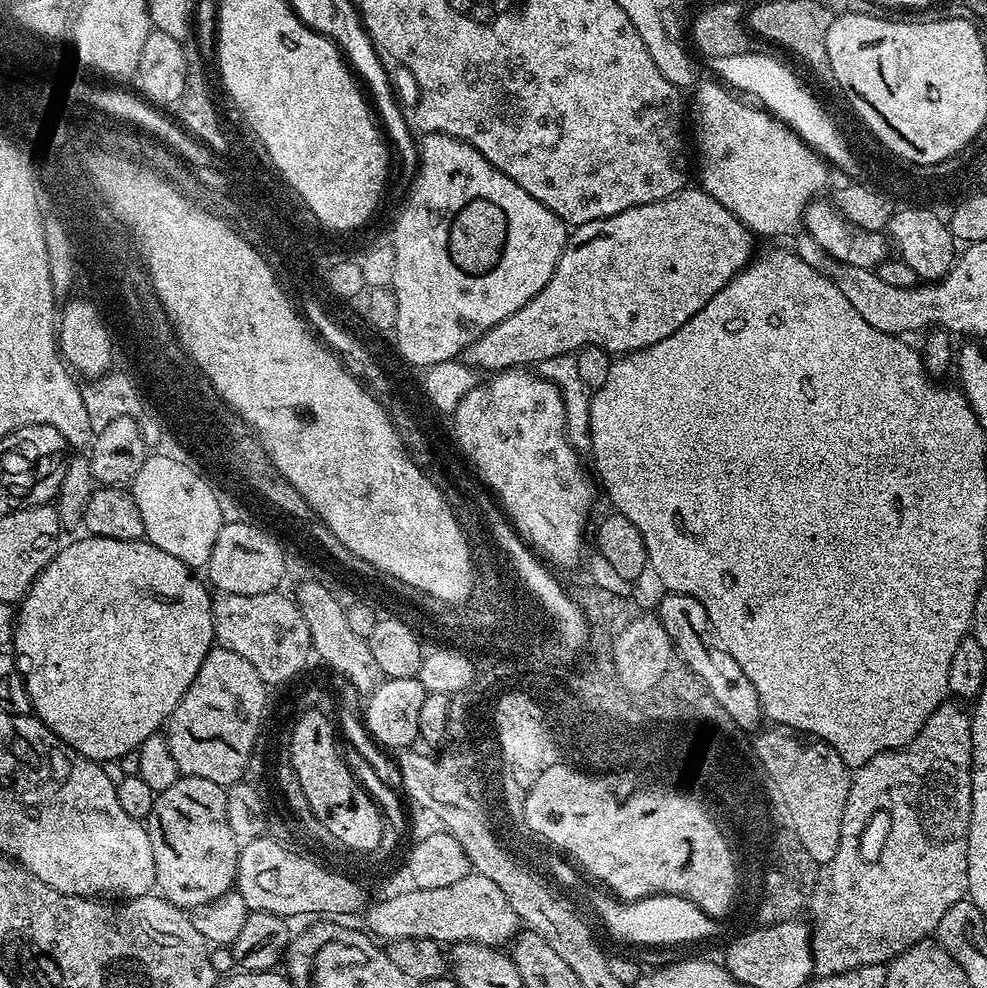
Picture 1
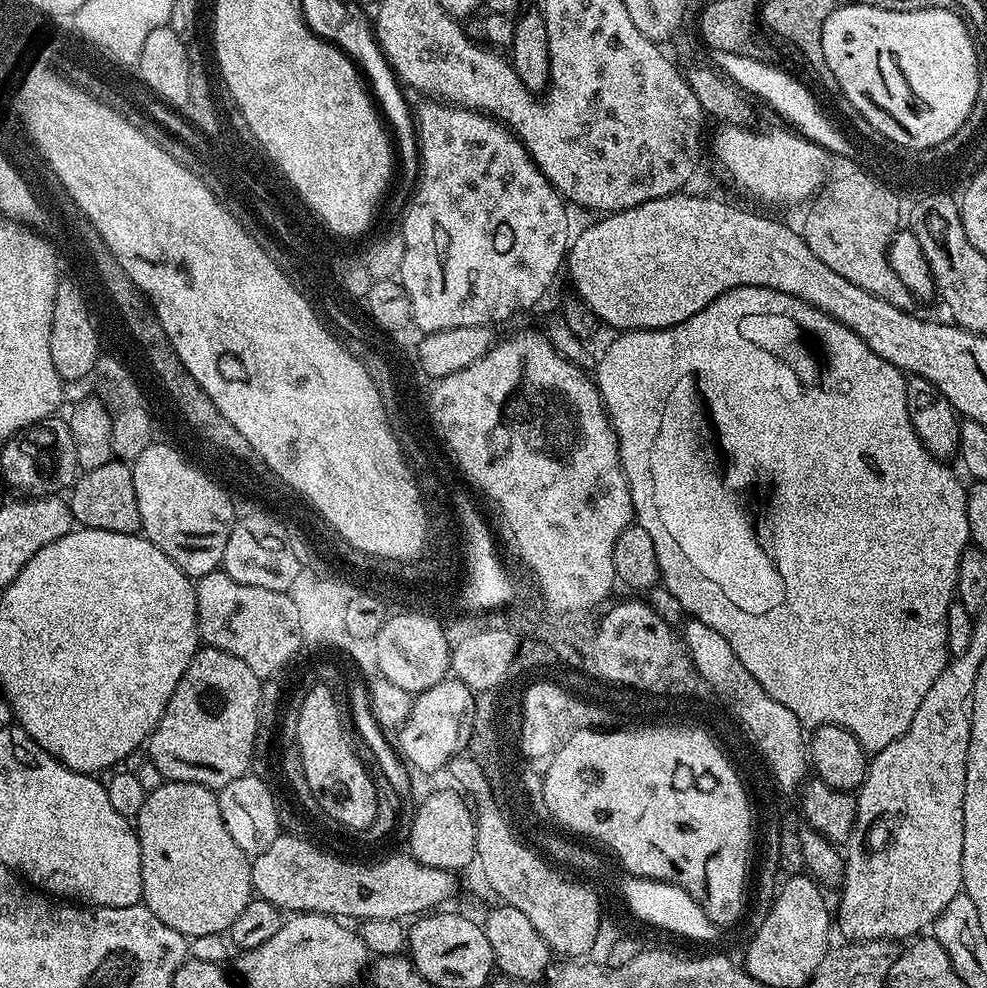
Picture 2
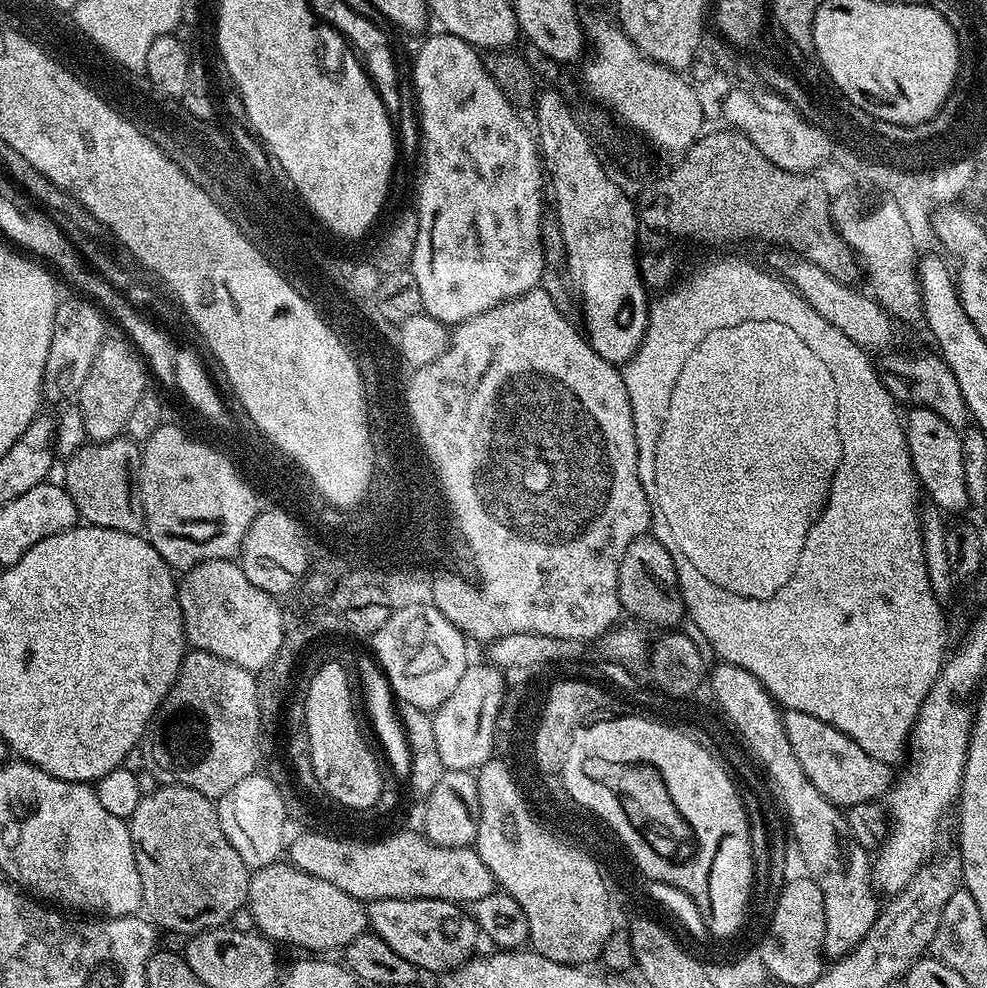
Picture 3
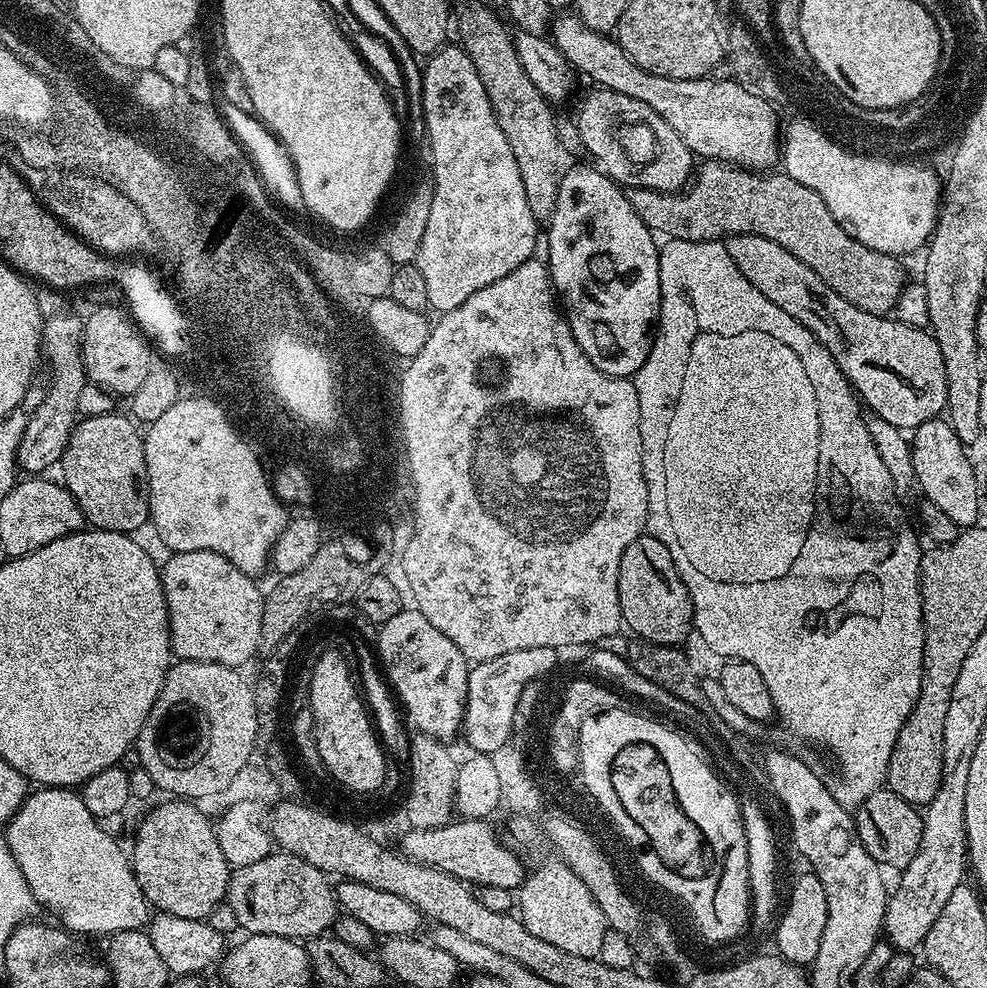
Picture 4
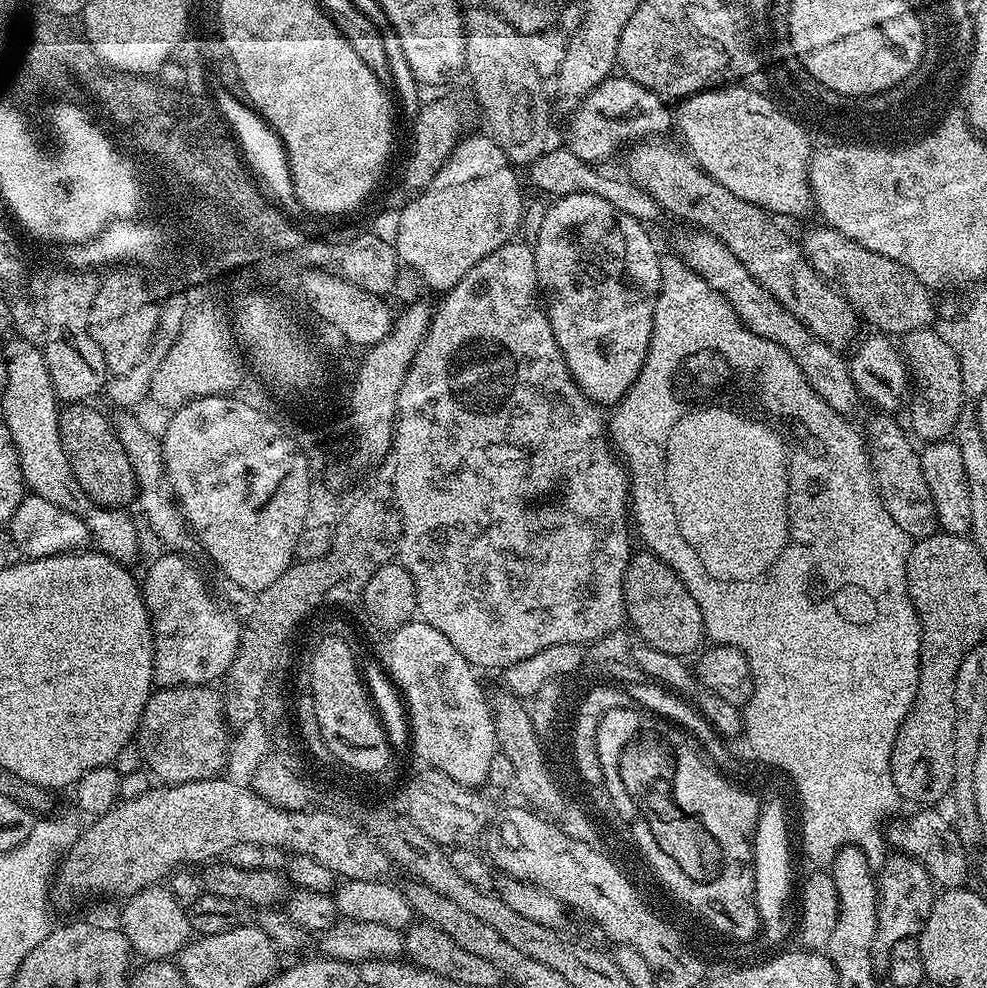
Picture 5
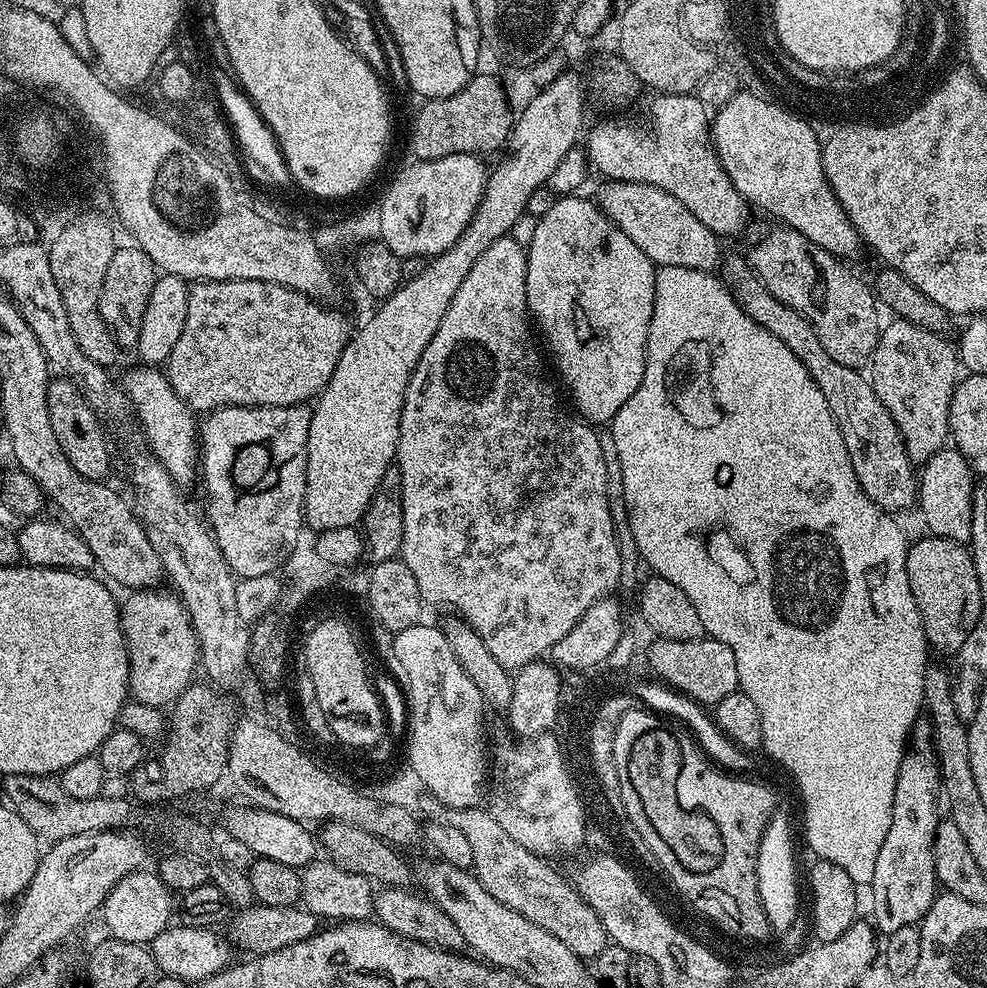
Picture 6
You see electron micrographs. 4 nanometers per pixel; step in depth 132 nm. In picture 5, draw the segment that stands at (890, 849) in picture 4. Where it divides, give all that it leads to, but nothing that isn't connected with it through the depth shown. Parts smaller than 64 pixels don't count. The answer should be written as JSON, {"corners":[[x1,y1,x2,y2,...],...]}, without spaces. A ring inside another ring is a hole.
{"corners":[[924,806,919,810,912,810,909,816,901,820,893,819,886,828,886,840,892,844,897,853,912,857,924,865,928,875,941,889,962,888,968,881,968,856,969,851,959,841,953,821,948,816,936,812,935,807]]}

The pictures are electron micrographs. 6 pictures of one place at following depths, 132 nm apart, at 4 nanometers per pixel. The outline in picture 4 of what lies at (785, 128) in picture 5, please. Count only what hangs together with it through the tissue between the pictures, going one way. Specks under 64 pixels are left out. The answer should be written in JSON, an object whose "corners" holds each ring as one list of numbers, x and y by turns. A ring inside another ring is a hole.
{"corners":[[568,14,557,15,551,21,550,39,581,77,589,76,593,85,629,95,650,106,674,128,697,157,722,160,725,164,749,170,772,170,775,164,777,167,782,156,782,124,776,121,777,109,771,104,772,109,759,96,759,91,732,78,679,80,650,74,635,64,611,35,593,31,575,14,564,15]]}

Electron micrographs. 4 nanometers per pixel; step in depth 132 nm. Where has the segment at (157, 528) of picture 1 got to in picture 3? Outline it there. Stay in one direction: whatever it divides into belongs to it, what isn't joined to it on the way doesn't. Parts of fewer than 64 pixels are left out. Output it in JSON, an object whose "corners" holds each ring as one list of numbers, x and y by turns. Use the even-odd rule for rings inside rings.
{"corners":[[163,426,162,430,157,431,155,439,143,441,138,487,142,498,146,539,173,570,193,568,201,560,233,559,239,553,258,511,256,496,252,493,253,485,241,472,225,463,216,452,183,439,176,426]]}

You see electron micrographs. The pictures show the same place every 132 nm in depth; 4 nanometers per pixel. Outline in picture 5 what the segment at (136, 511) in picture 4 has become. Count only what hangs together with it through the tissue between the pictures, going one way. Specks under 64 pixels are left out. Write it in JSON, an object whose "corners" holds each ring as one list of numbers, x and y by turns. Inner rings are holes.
{"corners":[[68,402,61,407,60,441,62,450,66,450,66,458,70,462,70,470,74,470,74,478,78,482,78,486,82,486,82,490,90,499,102,508,127,509,129,507,127,504,131,500,133,503,138,496,134,470,130,466,130,460,126,458,126,450,118,438,113,421,107,420,98,409,88,407,92,406,84,402]]}

